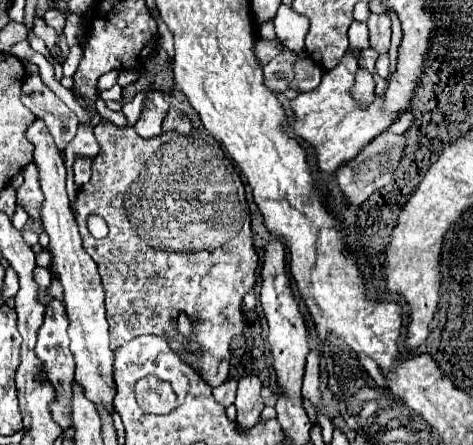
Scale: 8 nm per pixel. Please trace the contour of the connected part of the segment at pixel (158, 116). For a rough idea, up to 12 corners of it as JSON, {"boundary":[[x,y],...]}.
{"boundary":[[163,91],[145,93],[145,107],[133,125],[139,137],[161,135],[169,111]]}

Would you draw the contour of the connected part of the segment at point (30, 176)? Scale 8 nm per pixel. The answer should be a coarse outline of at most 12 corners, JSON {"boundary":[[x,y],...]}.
{"boundary":[[35,163],[25,167],[25,181],[17,193],[31,219],[39,219],[43,191]]}

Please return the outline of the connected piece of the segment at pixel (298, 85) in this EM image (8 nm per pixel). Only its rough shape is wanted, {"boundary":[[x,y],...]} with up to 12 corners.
{"boundary":[[305,53],[293,63],[289,89],[315,89],[321,67]]}

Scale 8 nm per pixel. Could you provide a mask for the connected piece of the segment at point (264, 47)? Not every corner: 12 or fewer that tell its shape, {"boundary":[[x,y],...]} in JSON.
{"boundary":[[257,39],[253,53],[261,67],[275,55],[277,47],[271,41]]}

